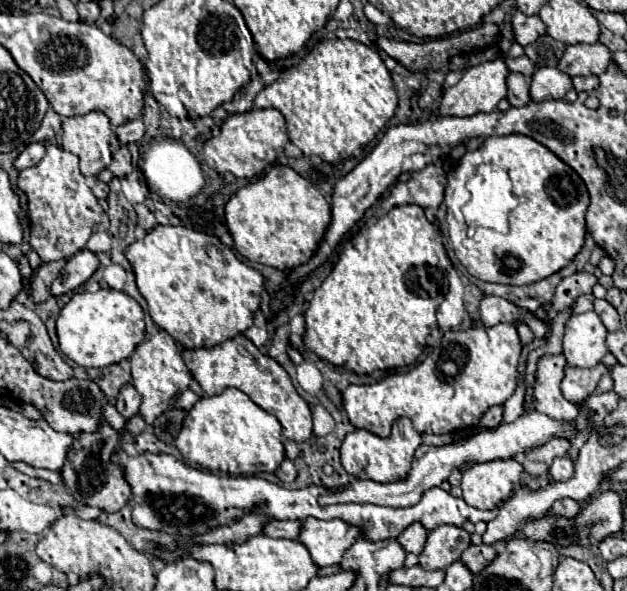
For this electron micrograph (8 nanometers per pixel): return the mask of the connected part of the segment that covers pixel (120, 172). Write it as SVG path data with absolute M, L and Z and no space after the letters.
M113 158L108 169L111 171L114 177L121 178L127 174L130 174L134 168L130 161L128 162L125 159Z

